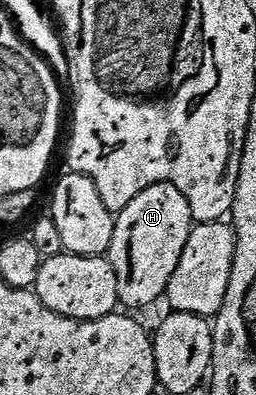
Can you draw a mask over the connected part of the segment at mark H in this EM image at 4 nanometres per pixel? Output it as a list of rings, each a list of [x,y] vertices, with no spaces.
[[[155,184],[142,190],[142,194],[138,194],[138,198],[130,202],[130,206],[120,211],[116,216],[114,238],[110,242],[106,259],[114,266],[114,274],[118,278],[118,298],[123,307],[128,307],[125,309],[148,308],[151,304],[156,304],[159,300],[161,303],[165,299],[170,278],[174,278],[174,270],[178,270],[178,262],[182,262],[182,250],[186,250],[186,242],[193,227],[190,202],[184,197],[182,190],[172,184]]]

